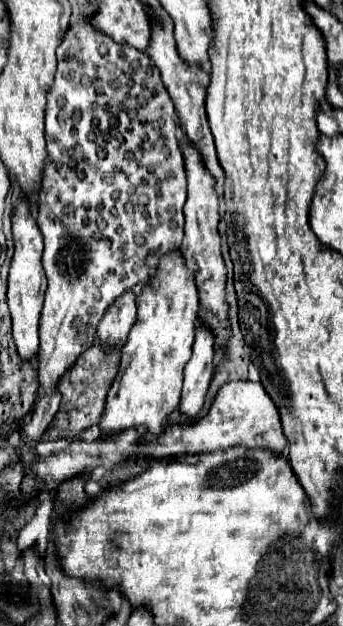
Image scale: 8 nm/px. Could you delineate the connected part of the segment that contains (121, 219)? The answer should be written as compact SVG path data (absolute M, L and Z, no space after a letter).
M91 18L77 20L65 34L63 42L57 46L57 74L53 84L47 90L47 110L45 110L45 140L47 140L47 162L43 168L43 178L41 178L41 190L37 194L37 226L41 230L41 236L45 240L45 250L43 250L43 268L49 280L49 288L45 292L45 304L41 312L41 322L39 322L39 396L37 396L37 408L33 408L33 416L29 416L29 424L25 424L25 440L21 440L23 448L35 448L33 440L37 436L43 436L45 428L49 426L49 420L57 414L59 408L59 396L57 392L49 392L53 384L65 374L85 352L87 348L93 346L95 342L95 330L97 324L101 322L105 310L113 304L117 296L121 296L125 290L133 288L141 280L147 280L151 276L151 270L159 264L161 256L173 248L181 246L183 240L183 204L185 204L185 168L183 168L183 156L179 148L179 126L177 126L177 114L173 108L173 102L161 82L159 68L149 60L145 52L137 52L135 48L129 48L127 44L113 44L109 36L103 36L95 32Z

